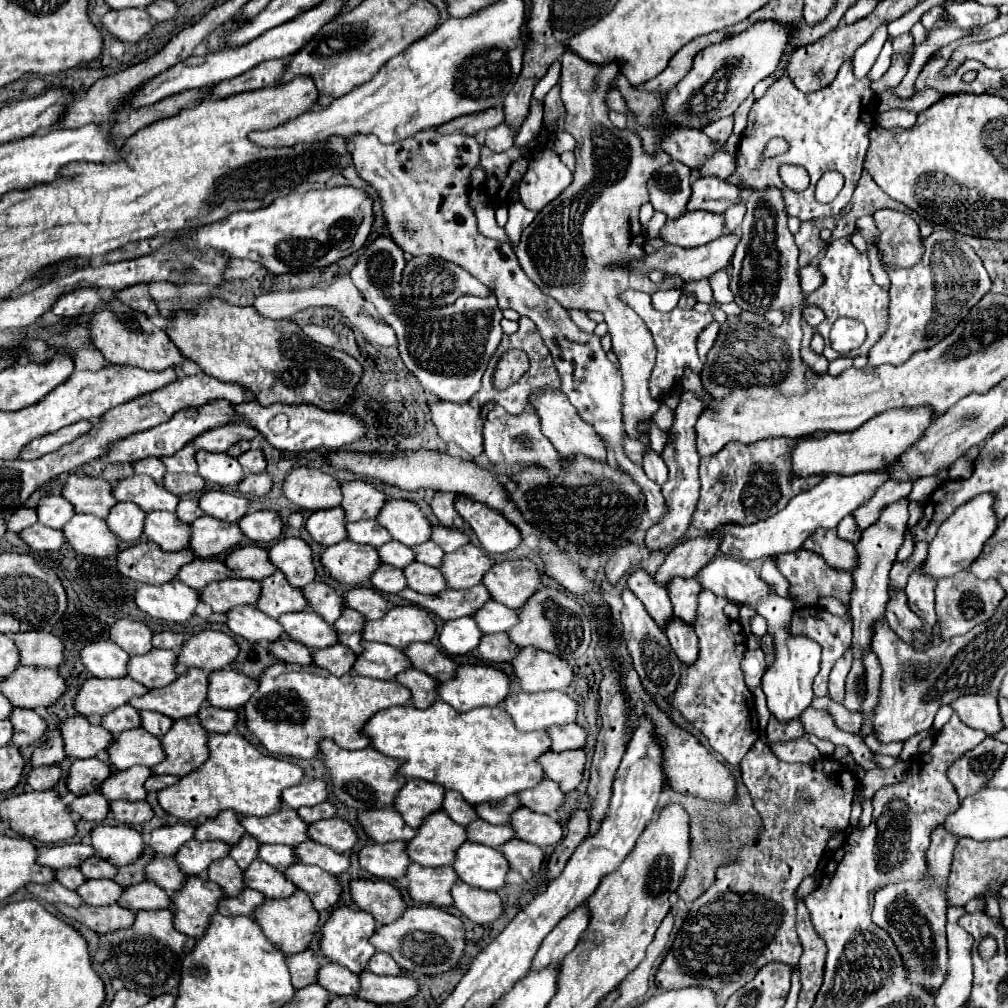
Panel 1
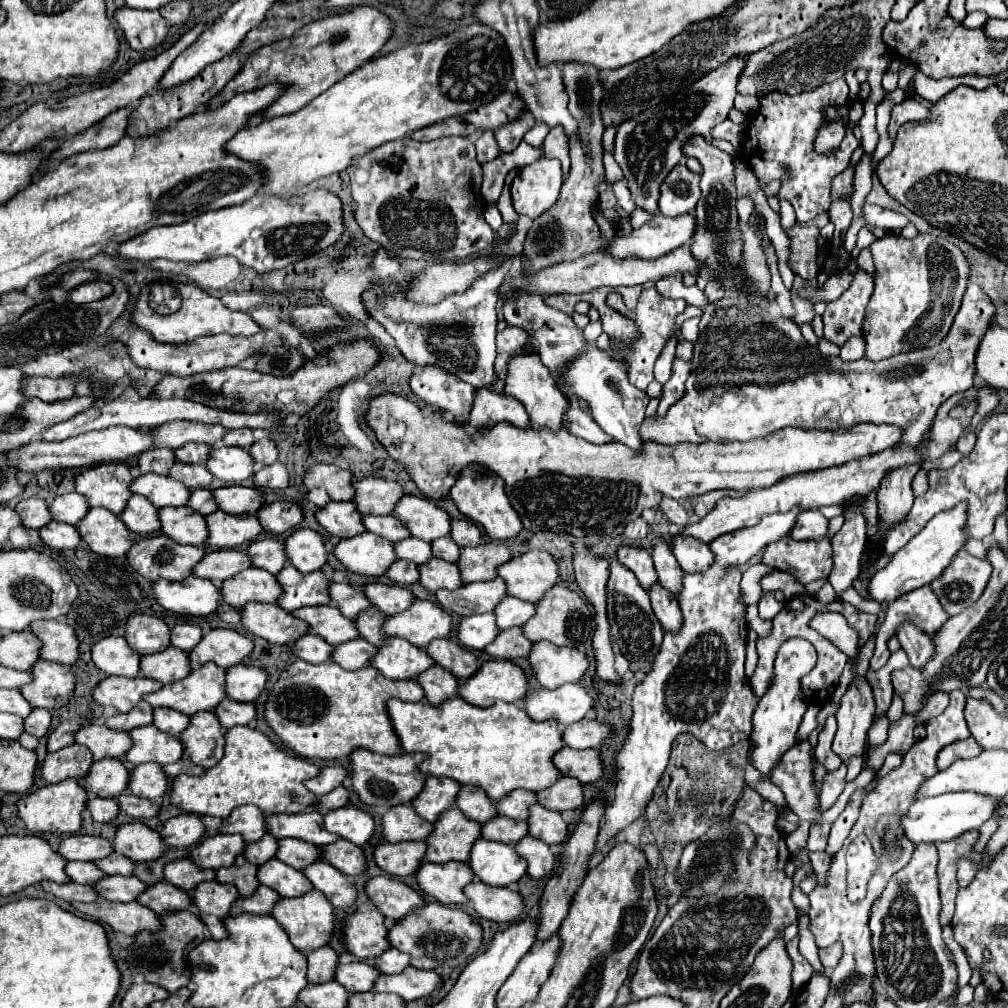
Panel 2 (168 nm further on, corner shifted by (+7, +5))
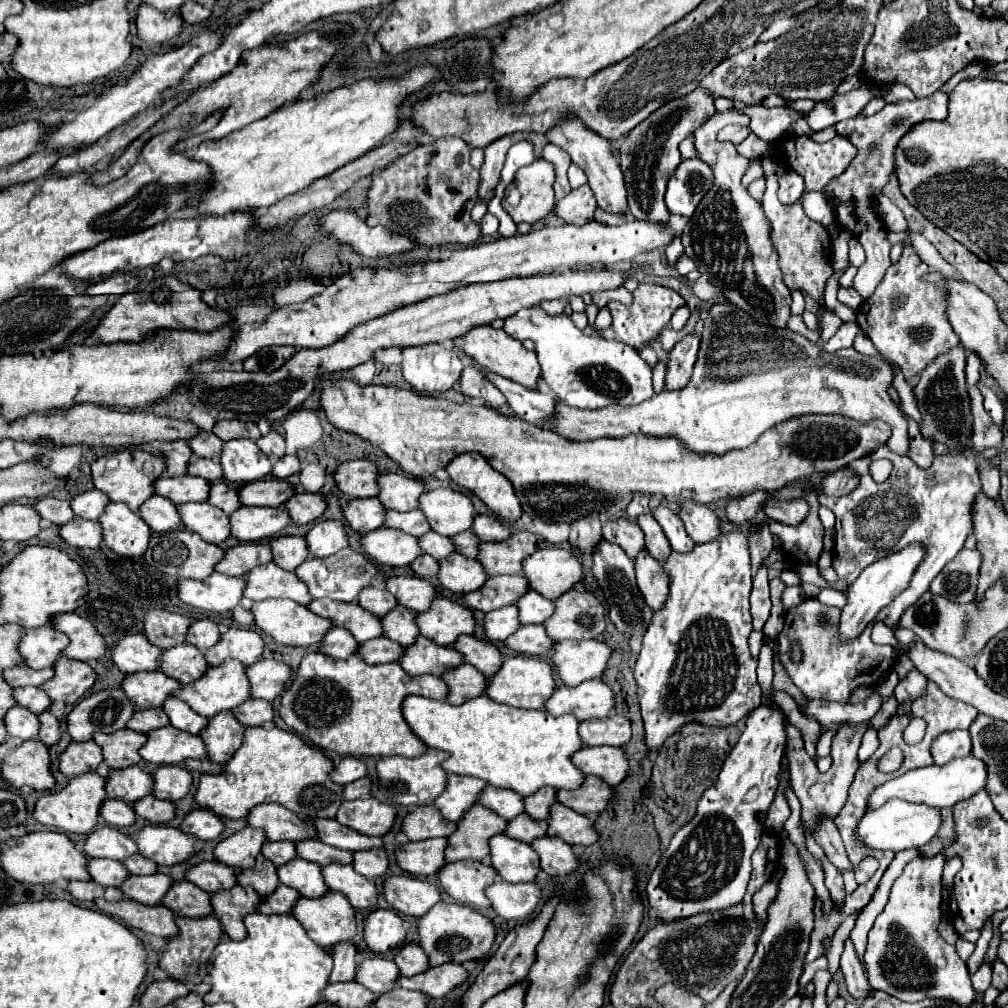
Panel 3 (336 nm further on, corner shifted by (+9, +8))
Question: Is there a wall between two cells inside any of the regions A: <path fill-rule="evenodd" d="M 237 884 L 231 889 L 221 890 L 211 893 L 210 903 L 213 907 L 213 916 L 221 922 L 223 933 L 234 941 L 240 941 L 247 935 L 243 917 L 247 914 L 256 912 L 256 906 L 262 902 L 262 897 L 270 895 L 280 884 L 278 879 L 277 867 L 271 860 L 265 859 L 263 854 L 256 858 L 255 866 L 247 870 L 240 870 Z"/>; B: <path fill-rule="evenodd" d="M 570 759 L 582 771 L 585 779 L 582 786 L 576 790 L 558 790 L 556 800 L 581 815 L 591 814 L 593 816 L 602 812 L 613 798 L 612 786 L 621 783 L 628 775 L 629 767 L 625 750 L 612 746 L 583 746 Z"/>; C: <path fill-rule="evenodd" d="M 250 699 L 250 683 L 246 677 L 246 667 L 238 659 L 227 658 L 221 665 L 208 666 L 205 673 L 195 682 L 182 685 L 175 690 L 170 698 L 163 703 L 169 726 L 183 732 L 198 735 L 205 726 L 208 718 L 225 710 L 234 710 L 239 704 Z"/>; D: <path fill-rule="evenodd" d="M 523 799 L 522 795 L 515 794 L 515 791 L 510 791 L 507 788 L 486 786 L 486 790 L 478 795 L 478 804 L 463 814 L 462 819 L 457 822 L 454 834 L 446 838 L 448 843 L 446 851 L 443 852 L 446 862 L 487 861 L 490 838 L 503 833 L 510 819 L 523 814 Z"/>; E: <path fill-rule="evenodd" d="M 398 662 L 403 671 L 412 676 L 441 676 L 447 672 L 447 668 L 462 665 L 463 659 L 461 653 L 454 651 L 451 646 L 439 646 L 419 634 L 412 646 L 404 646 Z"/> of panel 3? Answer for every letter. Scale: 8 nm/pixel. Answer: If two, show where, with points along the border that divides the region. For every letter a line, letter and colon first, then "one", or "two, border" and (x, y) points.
A: two, border (237, 884), (245, 887), (250, 886), (262, 896)
B: two, border (585, 776), (594, 774), (611, 786)
C: two, border (172, 695), (182, 699), (192, 710), (207, 718)
D: two, border (477, 804), (482, 804), (486, 808), (493, 810), (507, 821)
E: one

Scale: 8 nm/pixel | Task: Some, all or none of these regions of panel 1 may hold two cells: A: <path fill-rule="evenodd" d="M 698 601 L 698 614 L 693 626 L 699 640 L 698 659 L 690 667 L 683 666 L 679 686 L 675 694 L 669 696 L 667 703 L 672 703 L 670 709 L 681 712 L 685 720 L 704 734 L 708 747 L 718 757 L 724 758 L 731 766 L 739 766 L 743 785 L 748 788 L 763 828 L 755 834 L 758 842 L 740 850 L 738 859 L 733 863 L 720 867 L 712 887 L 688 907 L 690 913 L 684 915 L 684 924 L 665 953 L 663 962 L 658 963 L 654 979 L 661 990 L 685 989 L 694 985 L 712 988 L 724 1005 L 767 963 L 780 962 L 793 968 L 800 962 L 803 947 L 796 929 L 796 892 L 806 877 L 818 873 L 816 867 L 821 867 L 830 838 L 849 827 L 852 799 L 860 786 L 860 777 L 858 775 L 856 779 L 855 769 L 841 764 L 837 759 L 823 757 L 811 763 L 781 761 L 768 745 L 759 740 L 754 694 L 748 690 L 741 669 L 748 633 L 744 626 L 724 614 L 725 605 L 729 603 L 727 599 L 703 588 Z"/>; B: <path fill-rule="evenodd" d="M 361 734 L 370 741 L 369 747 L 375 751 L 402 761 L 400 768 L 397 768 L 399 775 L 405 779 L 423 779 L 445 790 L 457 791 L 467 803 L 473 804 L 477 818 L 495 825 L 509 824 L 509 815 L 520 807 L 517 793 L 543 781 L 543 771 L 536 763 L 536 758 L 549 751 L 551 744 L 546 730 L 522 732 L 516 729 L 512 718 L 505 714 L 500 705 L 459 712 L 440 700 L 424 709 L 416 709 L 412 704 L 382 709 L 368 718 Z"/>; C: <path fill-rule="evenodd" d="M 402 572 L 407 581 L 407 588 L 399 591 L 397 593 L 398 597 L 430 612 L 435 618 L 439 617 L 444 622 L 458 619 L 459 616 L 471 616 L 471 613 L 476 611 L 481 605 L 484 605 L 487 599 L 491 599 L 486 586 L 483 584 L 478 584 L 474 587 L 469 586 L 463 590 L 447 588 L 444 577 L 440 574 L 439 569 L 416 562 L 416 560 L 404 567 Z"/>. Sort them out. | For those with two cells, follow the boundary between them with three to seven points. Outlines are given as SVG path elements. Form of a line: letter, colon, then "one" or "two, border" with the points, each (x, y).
A: two, border (758, 740), (743, 755), (738, 763), (739, 765)
B: two, border (516, 795), (508, 794), (504, 798), (485, 800), (473, 804)
C: two, border (407, 588), (426, 594), (434, 594), (446, 588)

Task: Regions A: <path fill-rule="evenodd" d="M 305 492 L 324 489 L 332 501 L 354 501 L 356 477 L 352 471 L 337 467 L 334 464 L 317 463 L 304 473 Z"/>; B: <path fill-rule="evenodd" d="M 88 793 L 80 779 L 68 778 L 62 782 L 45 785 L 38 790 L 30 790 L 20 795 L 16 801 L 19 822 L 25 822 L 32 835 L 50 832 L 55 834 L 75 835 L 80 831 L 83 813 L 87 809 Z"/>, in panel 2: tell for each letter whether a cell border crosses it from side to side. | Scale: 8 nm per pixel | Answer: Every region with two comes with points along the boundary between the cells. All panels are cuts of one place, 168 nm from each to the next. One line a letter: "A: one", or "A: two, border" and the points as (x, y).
A: one
B: one

